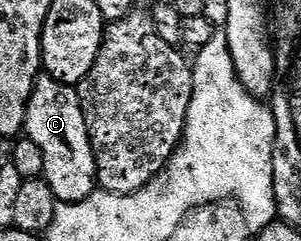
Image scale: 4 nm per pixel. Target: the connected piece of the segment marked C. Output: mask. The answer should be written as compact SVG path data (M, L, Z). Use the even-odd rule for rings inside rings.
M42 74L33 87L33 96L27 109L24 134L39 149L43 149L44 179L53 191L54 200L62 203L78 203L93 194L98 186L97 162L87 133L87 121L83 117L81 98L70 84Z

